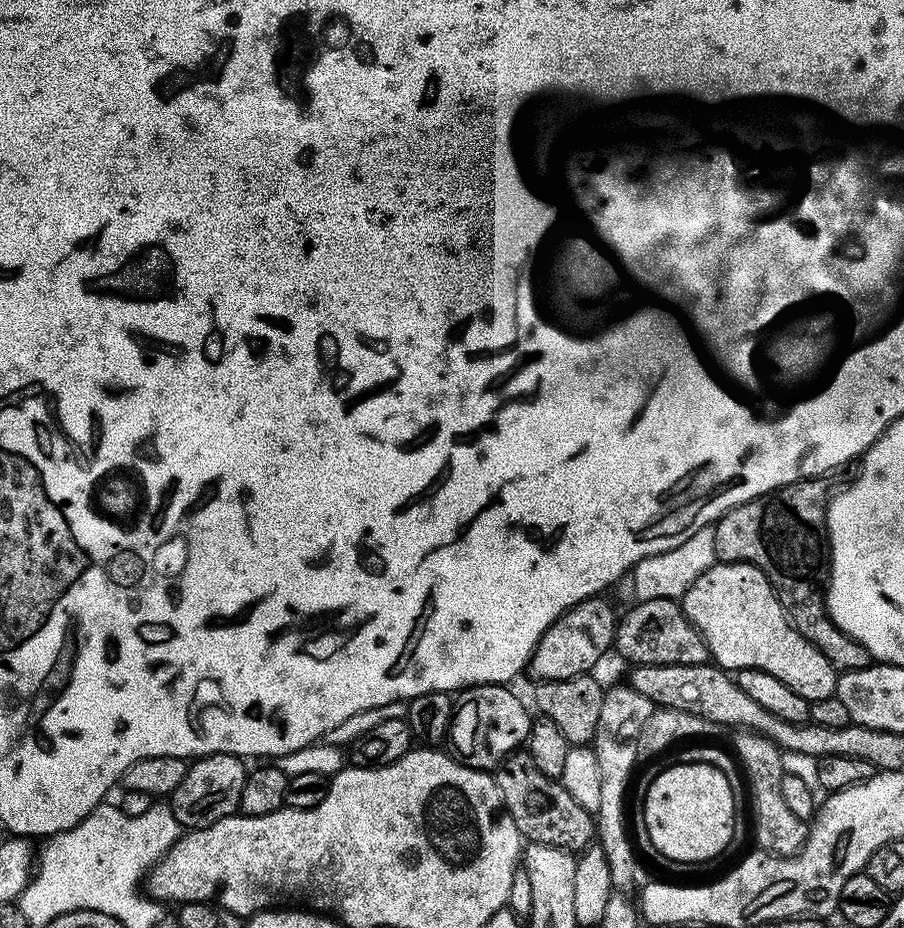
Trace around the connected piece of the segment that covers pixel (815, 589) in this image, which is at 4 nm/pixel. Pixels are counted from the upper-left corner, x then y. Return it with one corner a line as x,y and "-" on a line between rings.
820,478
801,480
783,489
788,504
780,508
780,568
764,545
764,508
760,500
736,506
714,525
714,554
721,564
753,564
771,580
789,620
826,657
837,673
866,670
874,661
856,640
851,640
828,614
826,585
832,562
828,547
828,501
830,491

